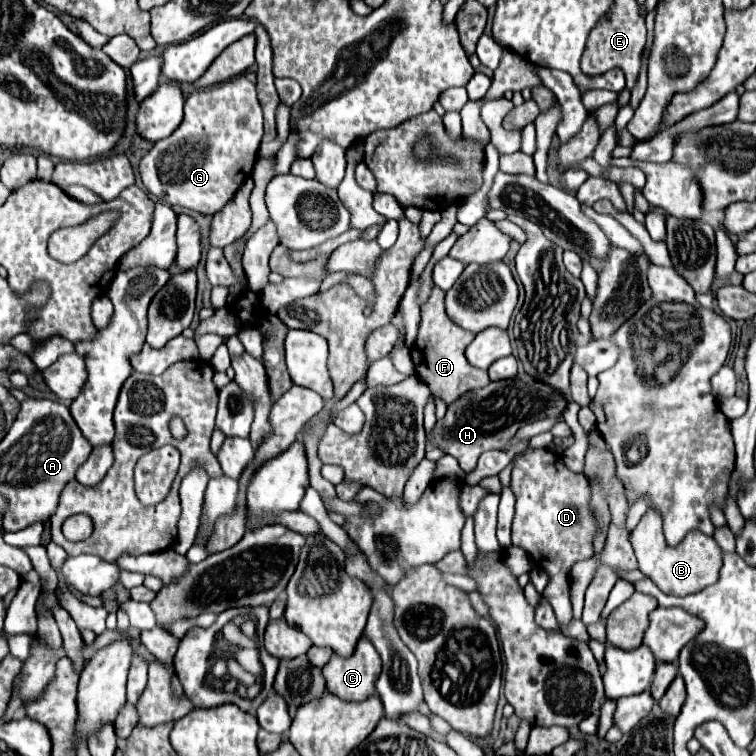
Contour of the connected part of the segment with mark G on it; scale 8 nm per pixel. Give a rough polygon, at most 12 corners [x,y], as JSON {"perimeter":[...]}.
{"perimeter":[[244,76],[186,98],[140,162],[170,206],[216,214],[262,140]]}

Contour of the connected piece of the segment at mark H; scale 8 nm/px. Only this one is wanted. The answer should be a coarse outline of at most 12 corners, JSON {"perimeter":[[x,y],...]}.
{"perimeter":[[520,370],[460,396],[432,442],[470,472],[570,394]]}

